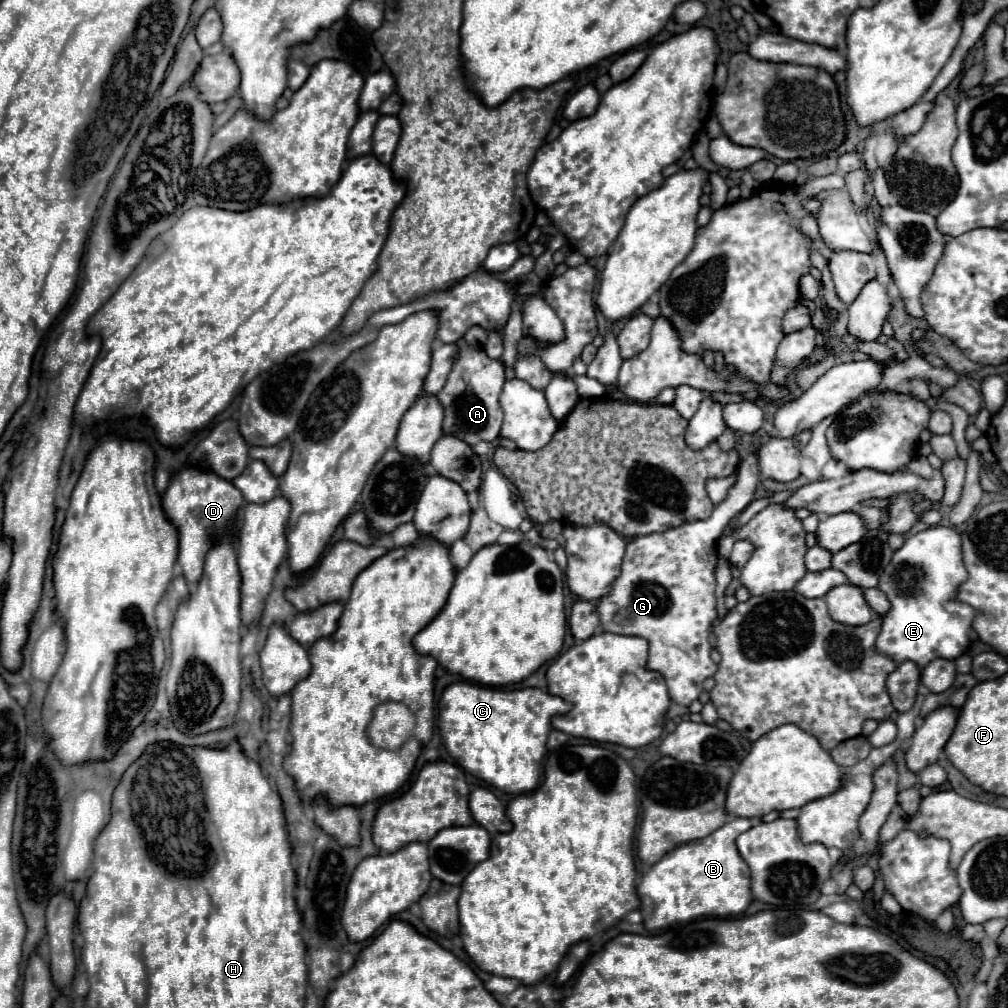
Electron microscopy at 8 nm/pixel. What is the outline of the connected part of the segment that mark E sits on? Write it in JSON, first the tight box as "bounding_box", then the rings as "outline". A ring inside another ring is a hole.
{"bounding_box":[876,525,976,667],"outline":[[[936,525],[928,527],[904,541],[894,553],[890,567],[882,573],[878,589],[882,589],[892,609],[884,615],[876,649],[892,657],[896,663],[914,661],[926,667],[932,659],[956,659],[968,647],[968,631],[976,611],[970,605],[954,601],[956,589],[966,581],[962,563],[962,539],[956,529]]]}

